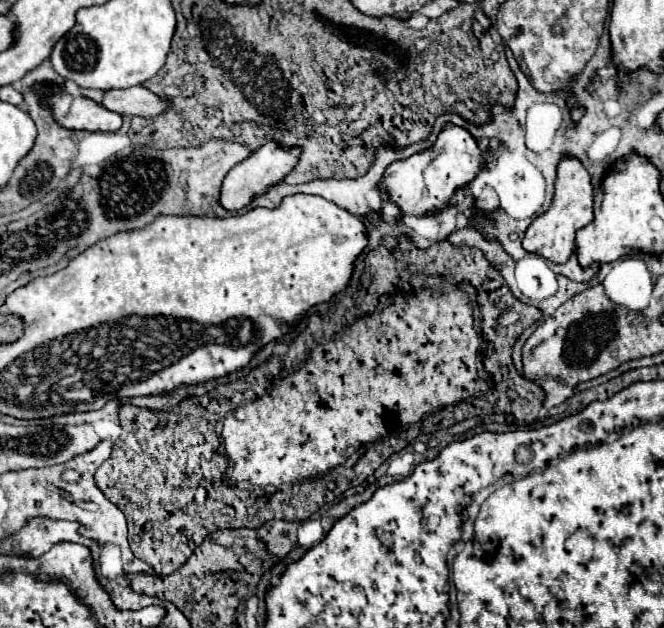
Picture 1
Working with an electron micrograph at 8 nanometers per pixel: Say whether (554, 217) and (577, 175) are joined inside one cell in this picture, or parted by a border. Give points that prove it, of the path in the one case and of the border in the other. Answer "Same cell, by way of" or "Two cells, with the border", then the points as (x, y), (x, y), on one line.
Same cell, by way of (573, 183)

